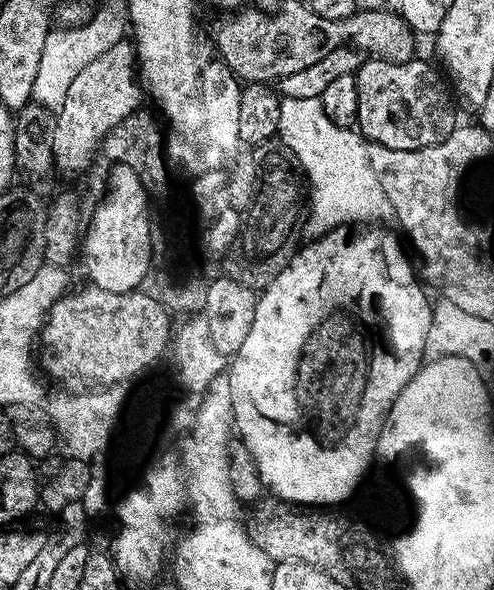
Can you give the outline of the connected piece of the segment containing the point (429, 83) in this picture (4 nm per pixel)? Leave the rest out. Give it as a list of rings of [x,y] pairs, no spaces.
[[[380,58],[366,59],[355,73],[359,86],[359,114],[356,127],[366,141],[382,144],[391,150],[419,150],[446,140],[454,128],[458,127],[458,109],[455,107],[455,100],[446,77],[438,69],[437,72],[431,65],[424,64],[420,58],[402,64]]]

